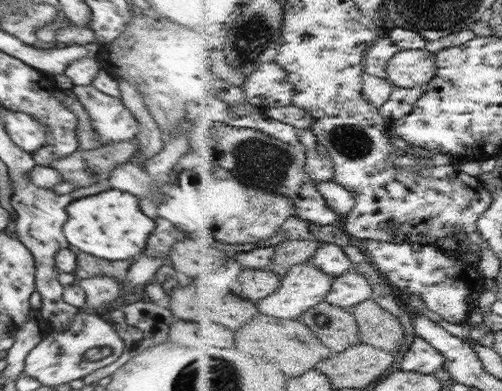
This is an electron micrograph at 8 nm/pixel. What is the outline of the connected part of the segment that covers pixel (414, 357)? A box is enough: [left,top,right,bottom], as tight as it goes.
[403,335,446,374]

